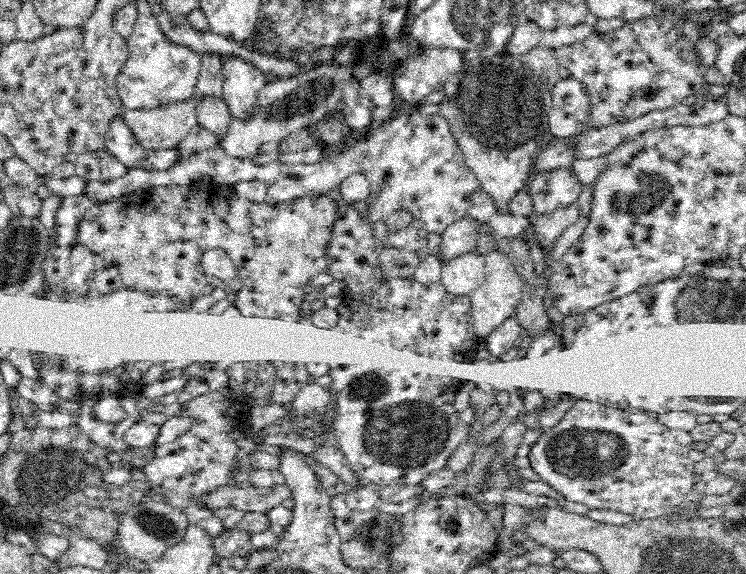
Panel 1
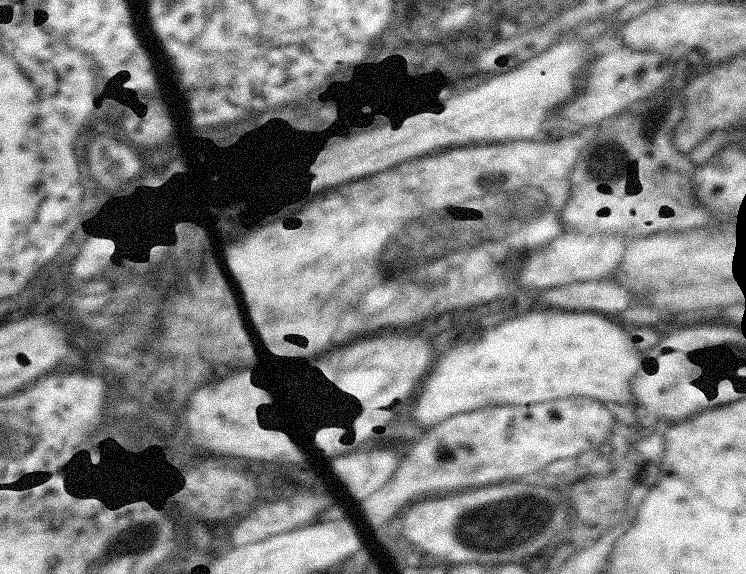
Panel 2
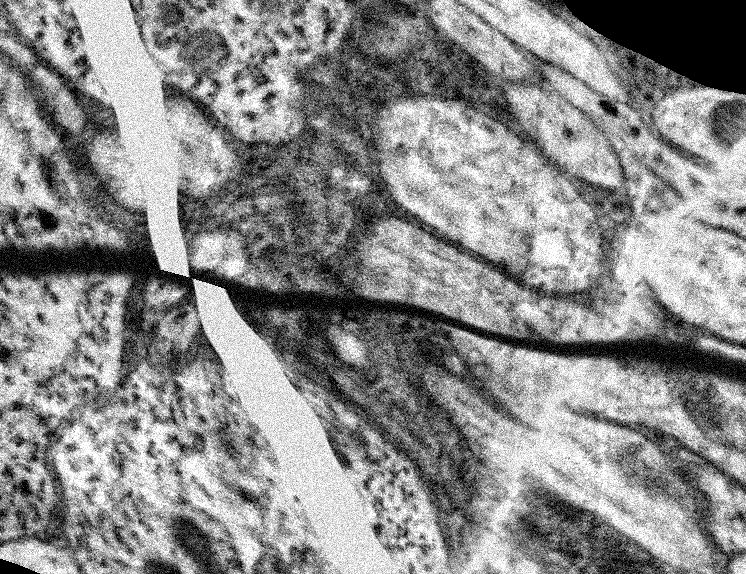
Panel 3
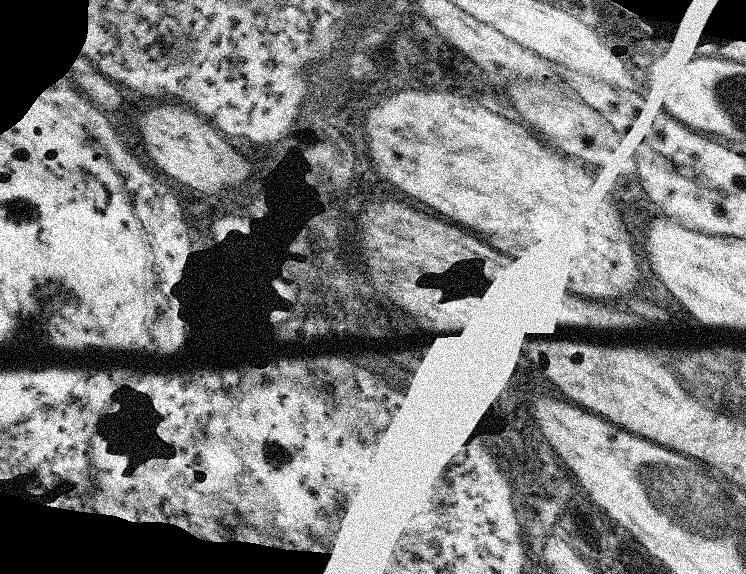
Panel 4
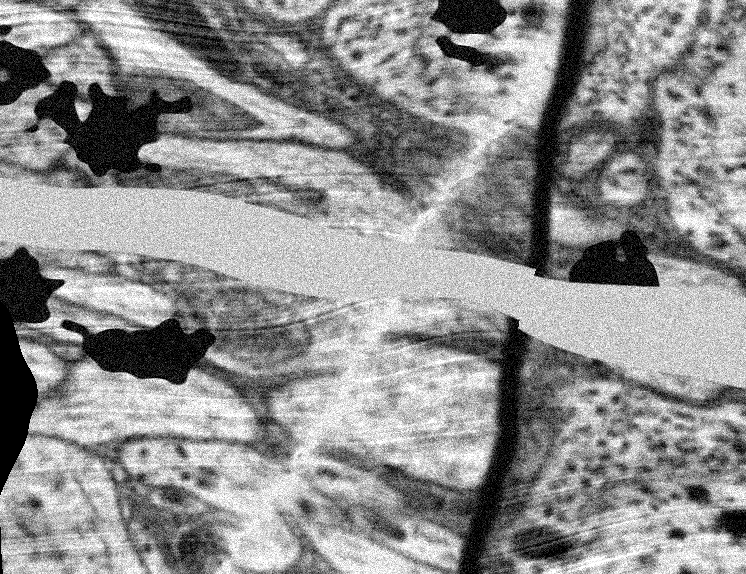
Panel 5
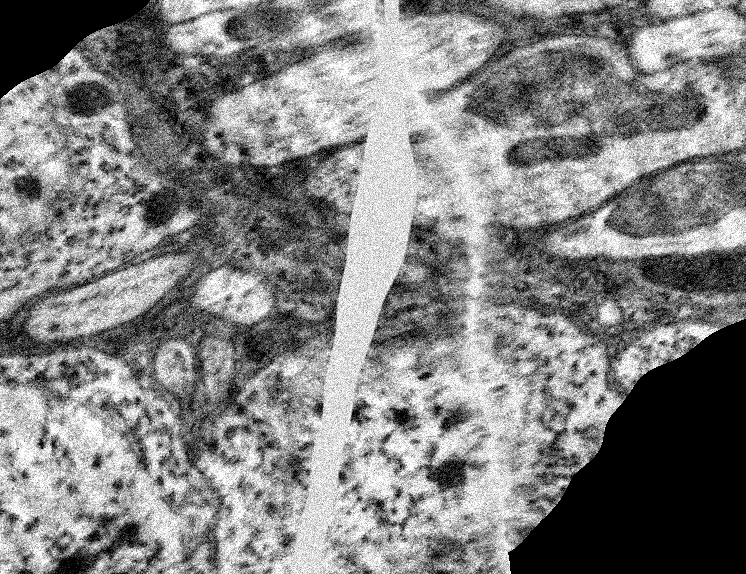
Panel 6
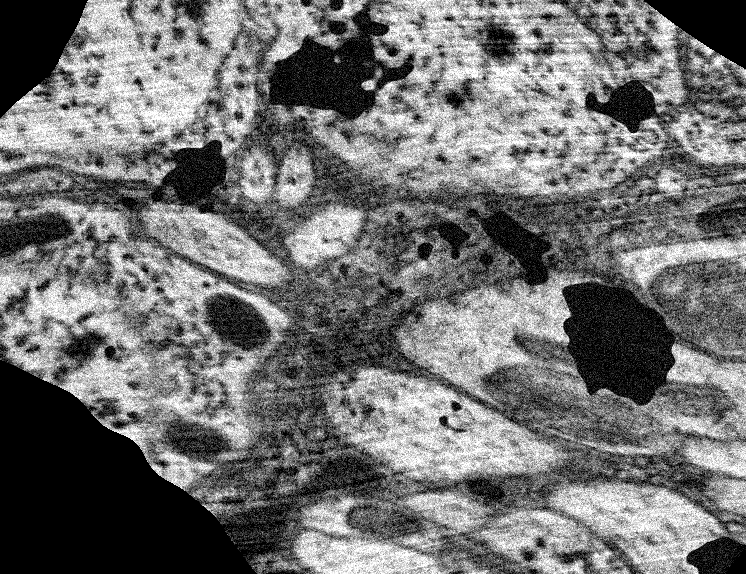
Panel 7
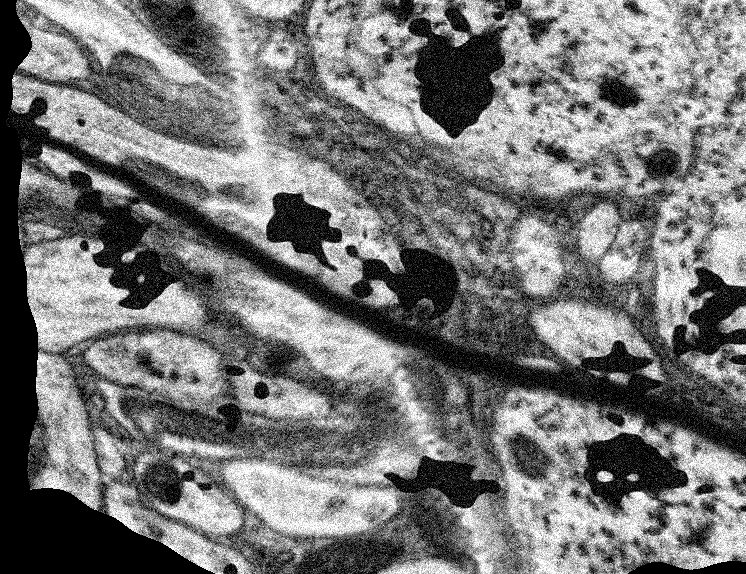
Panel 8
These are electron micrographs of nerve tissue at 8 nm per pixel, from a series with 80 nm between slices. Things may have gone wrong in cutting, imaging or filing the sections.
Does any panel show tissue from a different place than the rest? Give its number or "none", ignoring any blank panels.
1

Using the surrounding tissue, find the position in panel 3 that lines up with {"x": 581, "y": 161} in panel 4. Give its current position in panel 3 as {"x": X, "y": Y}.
{"x": 586, "y": 185}

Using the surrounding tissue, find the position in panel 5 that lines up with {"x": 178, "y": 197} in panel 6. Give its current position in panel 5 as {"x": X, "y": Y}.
{"x": 537, "y": 397}

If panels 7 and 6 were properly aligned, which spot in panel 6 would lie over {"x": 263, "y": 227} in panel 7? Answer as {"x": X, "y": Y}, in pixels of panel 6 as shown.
{"x": 186, "y": 302}

